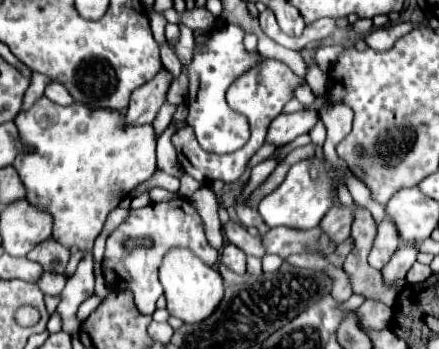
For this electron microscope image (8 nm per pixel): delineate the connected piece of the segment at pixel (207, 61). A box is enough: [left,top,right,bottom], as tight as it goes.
[185,23,263,153]

